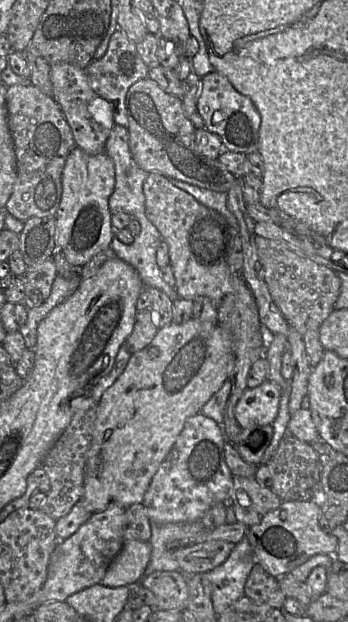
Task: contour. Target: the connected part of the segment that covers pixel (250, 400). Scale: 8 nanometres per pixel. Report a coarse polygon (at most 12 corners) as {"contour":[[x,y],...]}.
{"contour":[[247,388],[235,407],[241,429],[272,424],[281,388]]}

